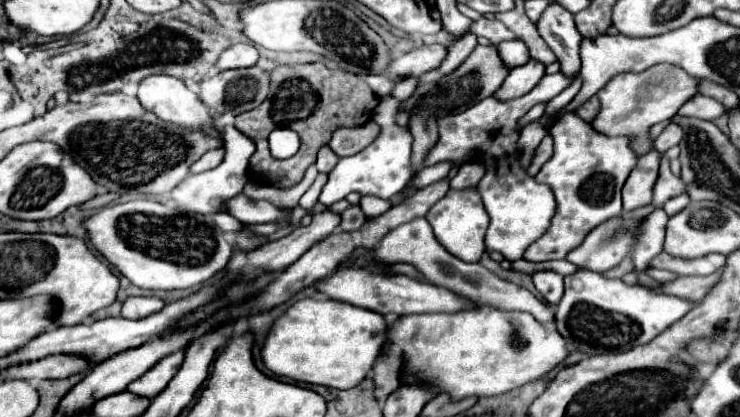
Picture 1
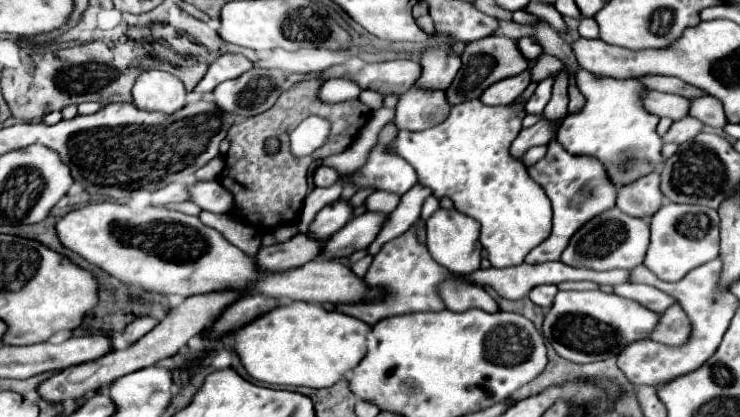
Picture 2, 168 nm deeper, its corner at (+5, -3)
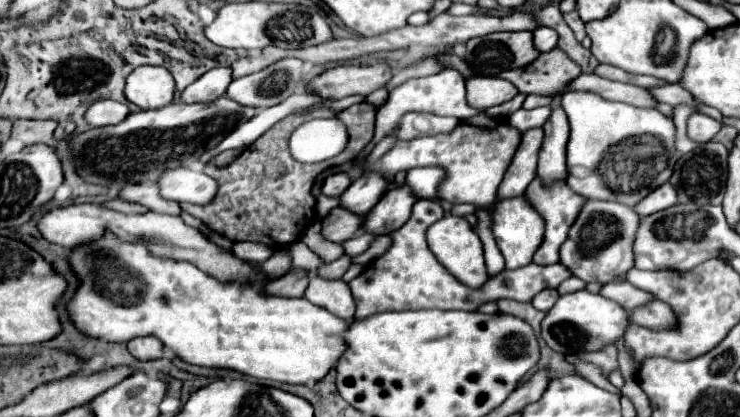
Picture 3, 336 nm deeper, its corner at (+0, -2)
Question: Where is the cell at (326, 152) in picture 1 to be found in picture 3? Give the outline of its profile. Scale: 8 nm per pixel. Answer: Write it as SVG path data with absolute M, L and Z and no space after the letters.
M332 174L332 176L328 176L326 180L324 180L324 186L322 186L322 194L326 194L326 196L340 196L348 186L350 186L350 176L348 174Z

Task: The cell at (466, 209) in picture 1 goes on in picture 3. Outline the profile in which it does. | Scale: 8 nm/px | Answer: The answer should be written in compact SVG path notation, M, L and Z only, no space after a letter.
M444 216L440 220L436 220L430 228L428 228L428 246L434 252L436 260L450 272L454 274L462 284L466 286L482 286L488 278L486 266L484 266L484 252L482 252L482 240L478 238L478 234L472 230L472 226L468 224L466 218L460 216Z

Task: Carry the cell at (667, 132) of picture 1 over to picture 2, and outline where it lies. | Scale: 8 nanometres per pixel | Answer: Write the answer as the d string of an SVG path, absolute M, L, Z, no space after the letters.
M685 117L671 125L671 129L663 135L663 141L665 143L685 143L685 141L695 139L701 133L701 129L703 129L703 123L699 119Z

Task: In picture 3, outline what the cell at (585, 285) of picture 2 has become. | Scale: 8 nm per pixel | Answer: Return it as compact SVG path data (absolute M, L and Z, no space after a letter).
M571 276L570 278L562 282L557 290L560 295L563 295L584 289L585 287L586 283L584 281L575 276Z

